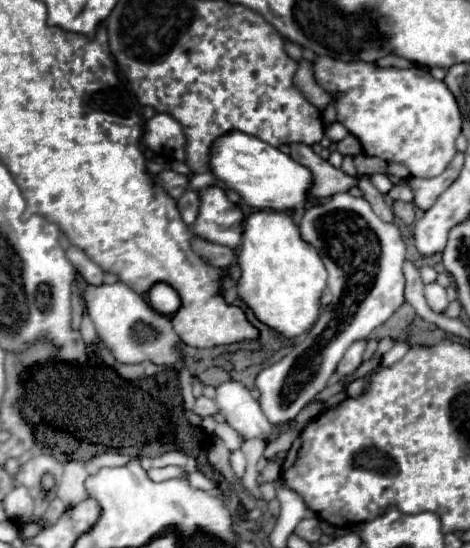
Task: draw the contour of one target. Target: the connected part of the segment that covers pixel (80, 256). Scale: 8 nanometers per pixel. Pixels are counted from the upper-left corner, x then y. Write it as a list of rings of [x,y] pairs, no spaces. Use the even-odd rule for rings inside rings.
[[[68,247],[68,249],[66,249],[66,257],[68,257],[70,263],[78,269],[78,273],[84,277],[84,281],[86,281],[88,285],[102,285],[102,283],[104,283],[104,271],[102,271],[96,263],[92,263],[92,261],[84,255],[82,249],[78,249],[78,247]]]

